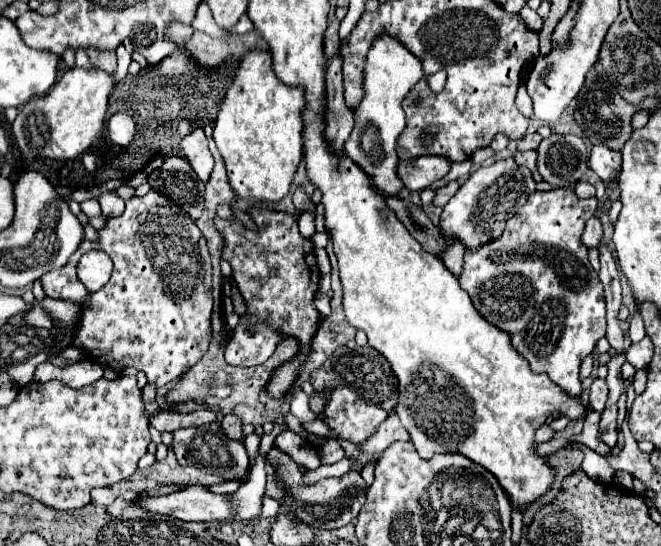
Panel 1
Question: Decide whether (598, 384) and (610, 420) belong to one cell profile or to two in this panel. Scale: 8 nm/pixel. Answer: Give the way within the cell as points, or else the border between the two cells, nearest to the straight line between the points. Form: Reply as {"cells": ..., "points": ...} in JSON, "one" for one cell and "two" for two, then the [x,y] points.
{"cells":"two","points":[[602,414],[605,410],[605,405],[607,403],[609,395],[609,389],[607,386],[607,382],[605,380]]}

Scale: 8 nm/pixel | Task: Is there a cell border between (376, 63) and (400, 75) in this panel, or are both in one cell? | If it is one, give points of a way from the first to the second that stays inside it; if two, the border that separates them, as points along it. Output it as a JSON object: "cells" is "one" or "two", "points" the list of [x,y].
{"cells":"one","points":[[381,63]]}

